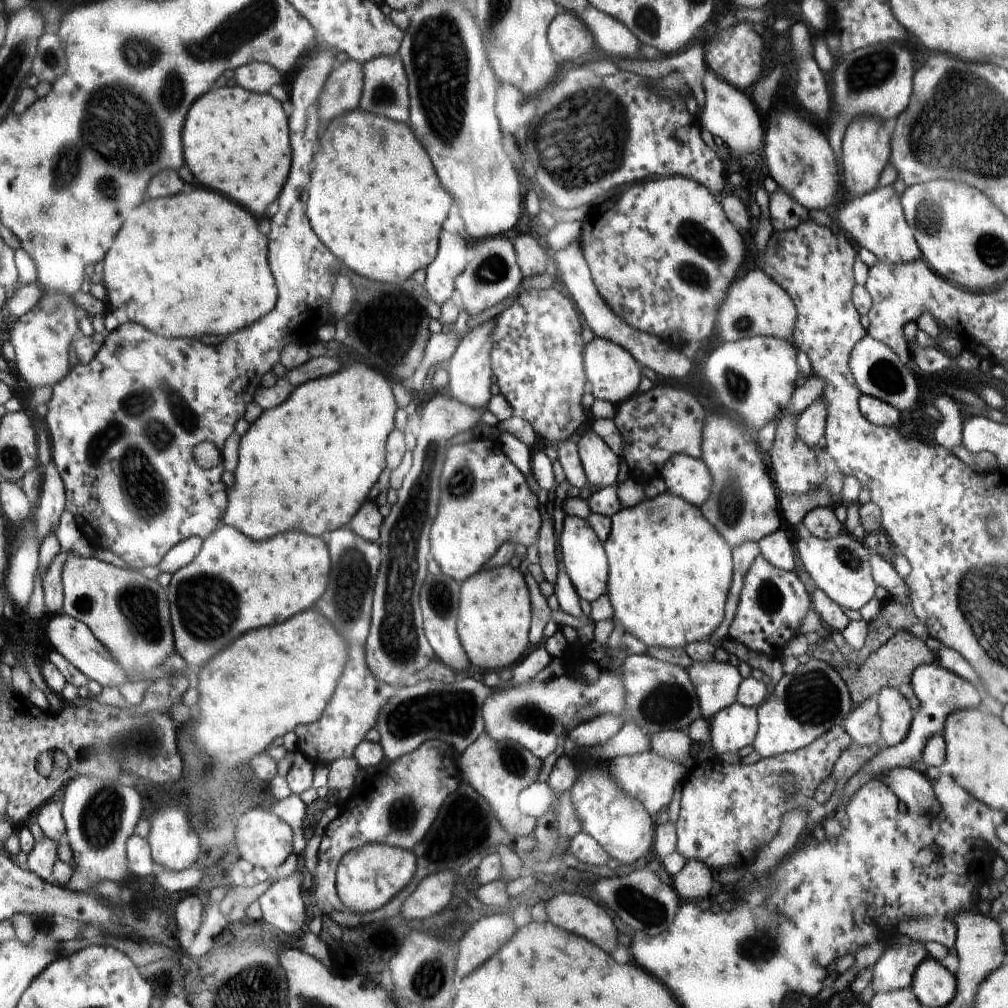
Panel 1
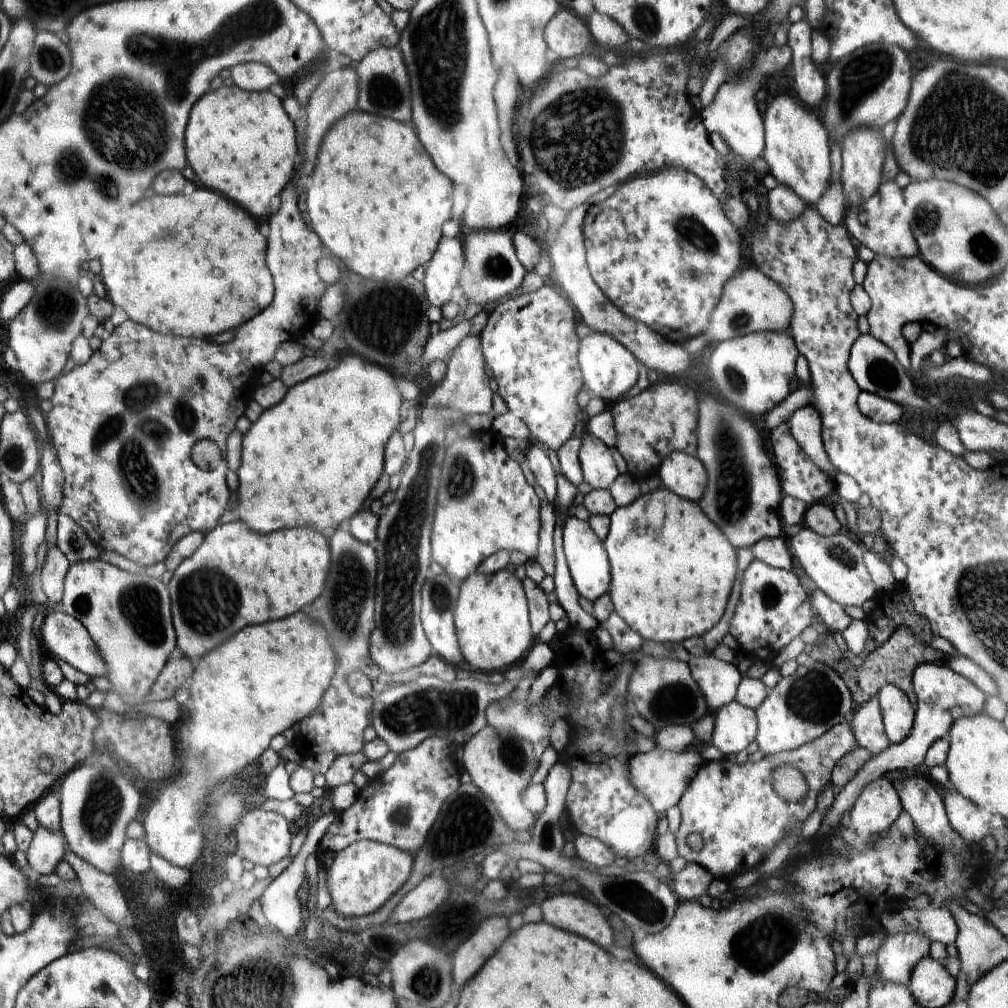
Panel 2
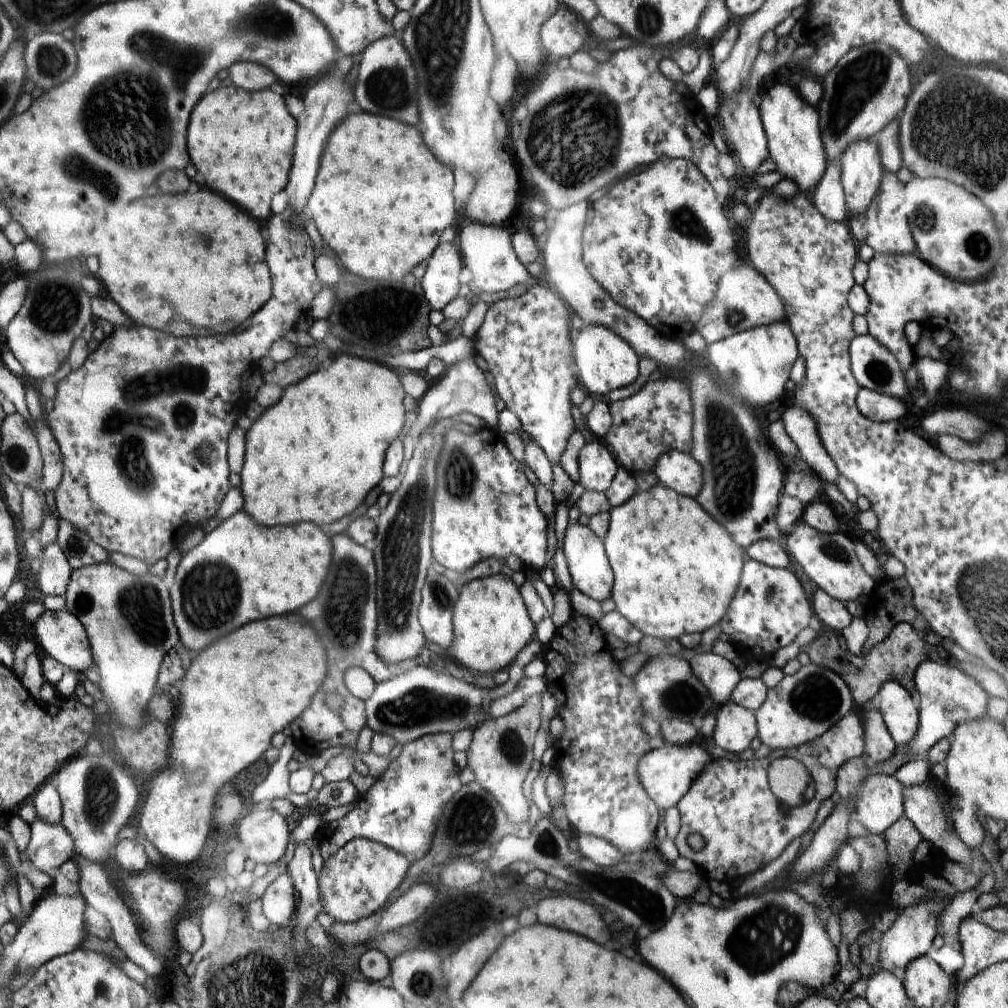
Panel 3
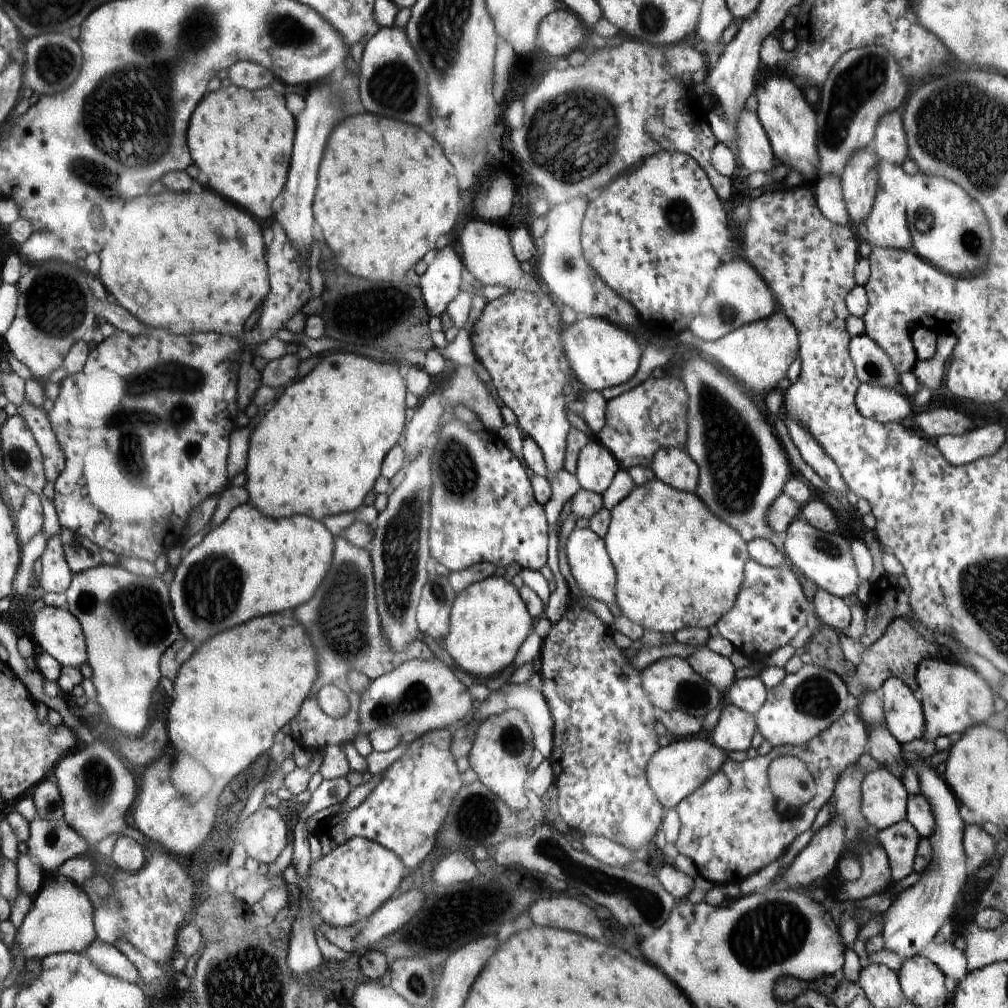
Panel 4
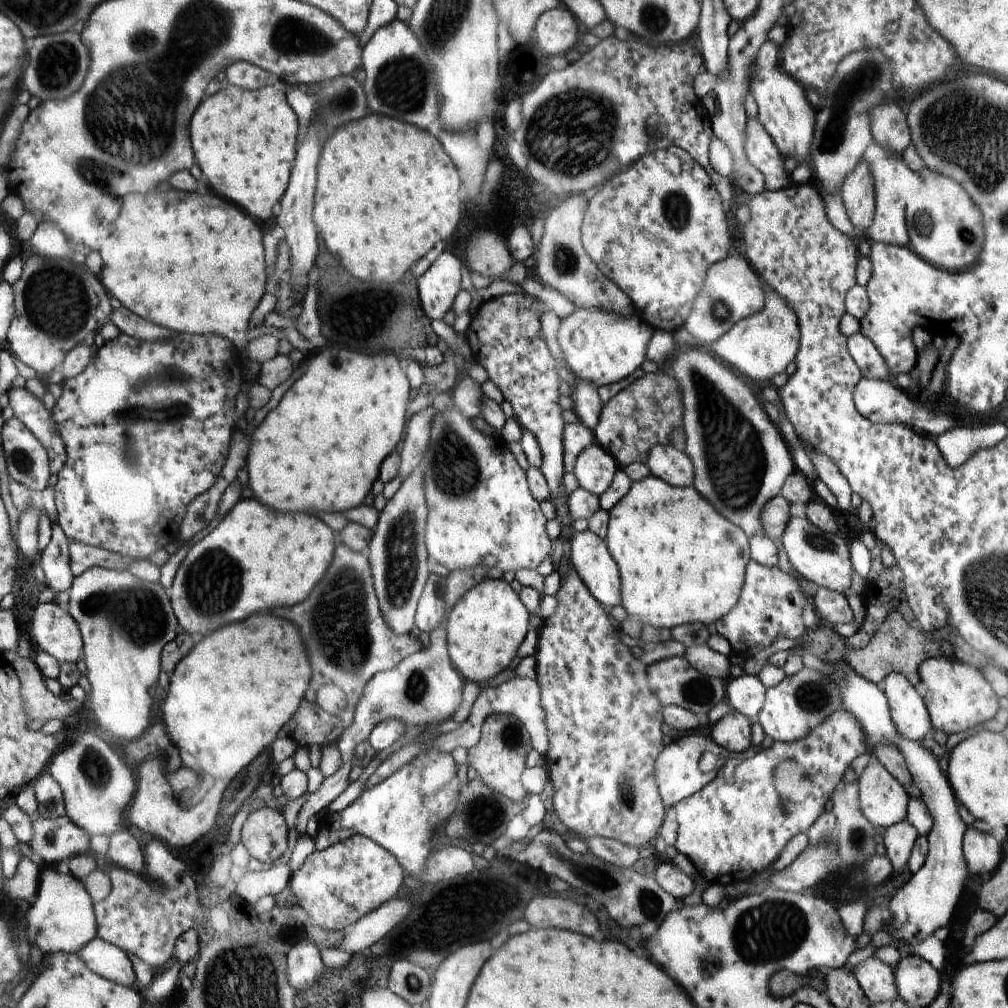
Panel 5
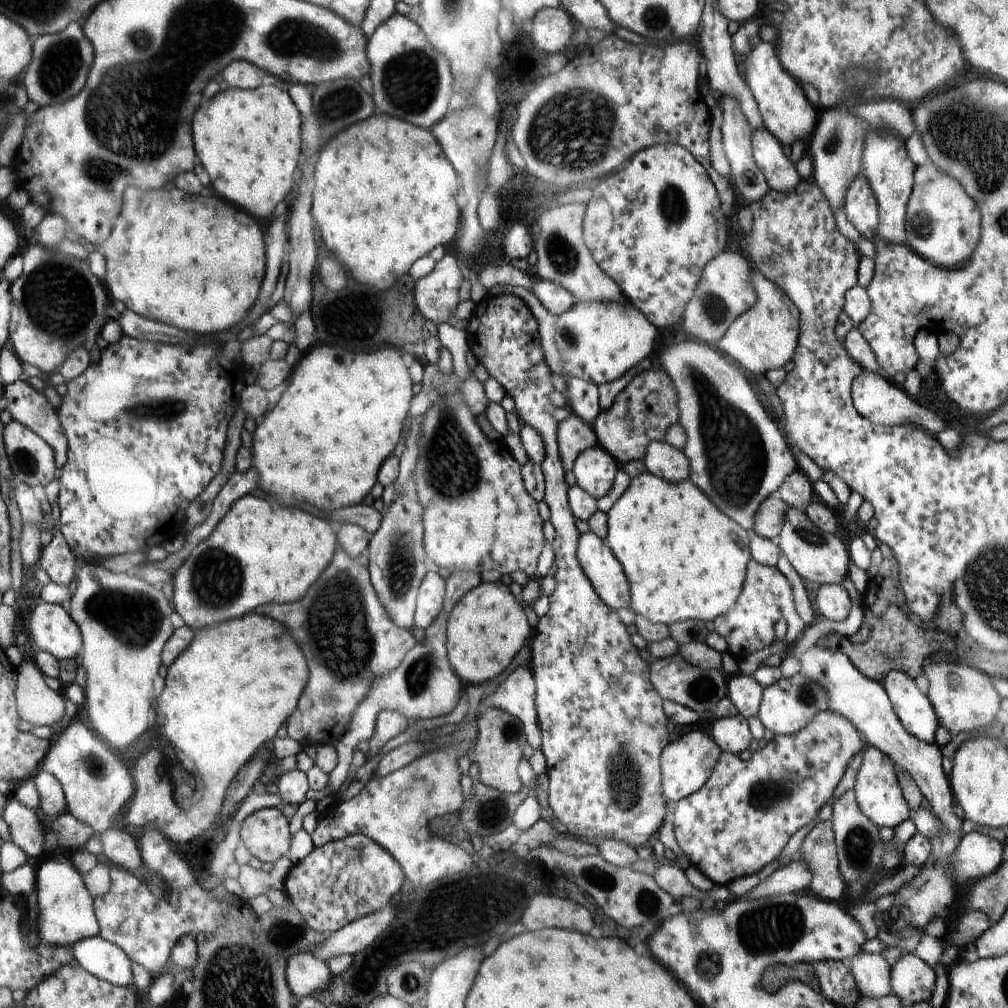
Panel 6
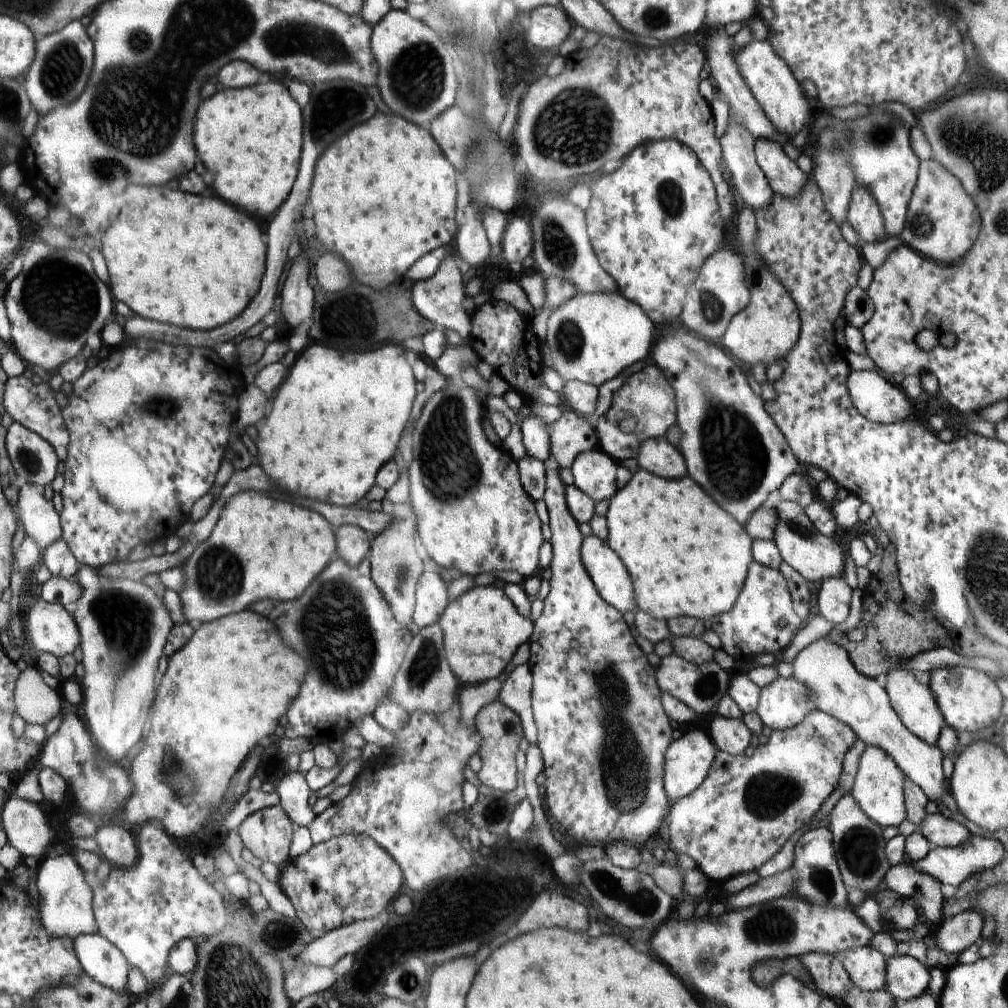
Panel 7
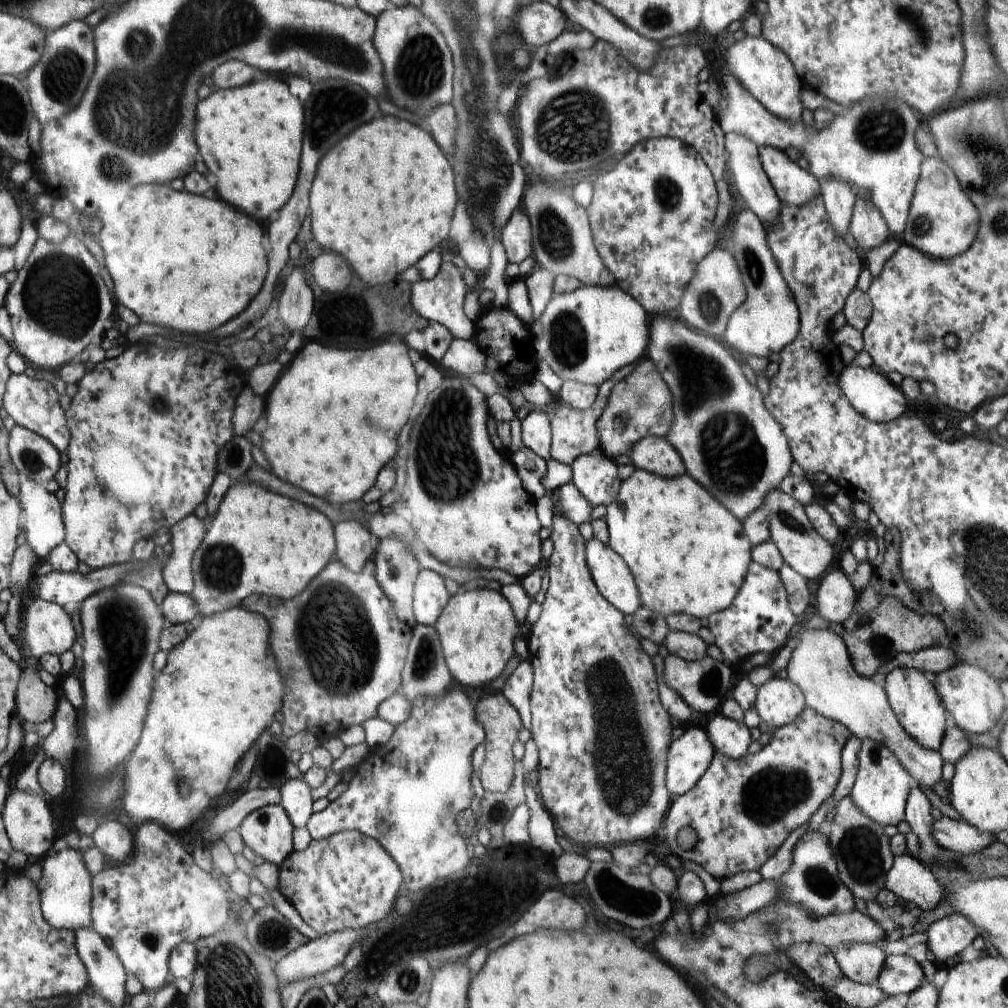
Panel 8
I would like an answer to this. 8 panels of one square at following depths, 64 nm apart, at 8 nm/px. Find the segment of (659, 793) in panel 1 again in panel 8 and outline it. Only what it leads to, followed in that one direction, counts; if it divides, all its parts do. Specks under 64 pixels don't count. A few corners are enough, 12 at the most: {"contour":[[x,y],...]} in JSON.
{"contour":[[687,729],[667,757],[669,791],[695,788],[715,758],[703,730]]}

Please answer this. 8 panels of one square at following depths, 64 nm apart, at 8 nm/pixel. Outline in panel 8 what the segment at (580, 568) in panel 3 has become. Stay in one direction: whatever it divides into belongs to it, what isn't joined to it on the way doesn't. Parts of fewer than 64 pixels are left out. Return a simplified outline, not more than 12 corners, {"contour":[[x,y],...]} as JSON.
{"contour":[[586,540],[603,597],[624,614],[642,604],[632,572],[607,543]]}

